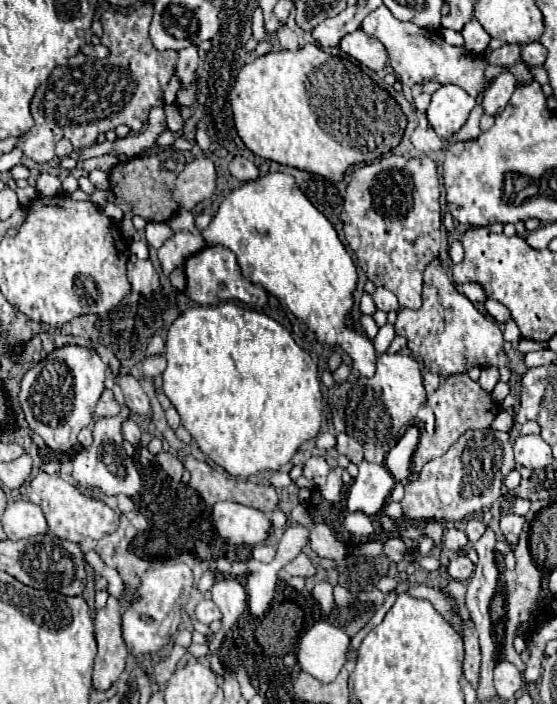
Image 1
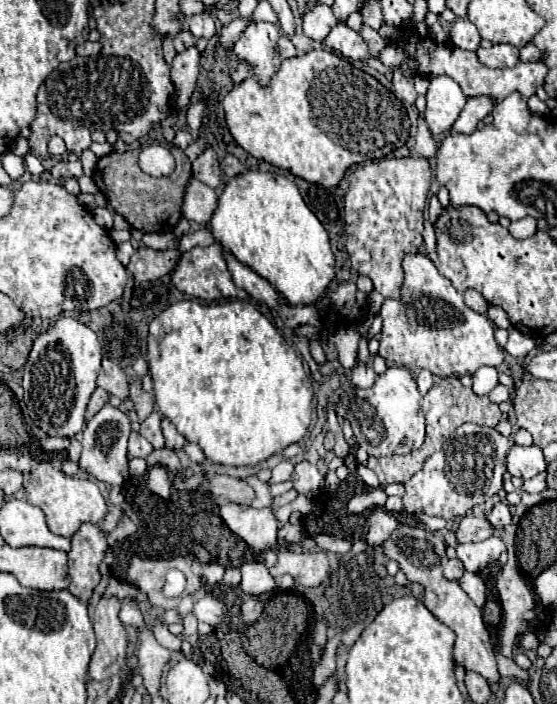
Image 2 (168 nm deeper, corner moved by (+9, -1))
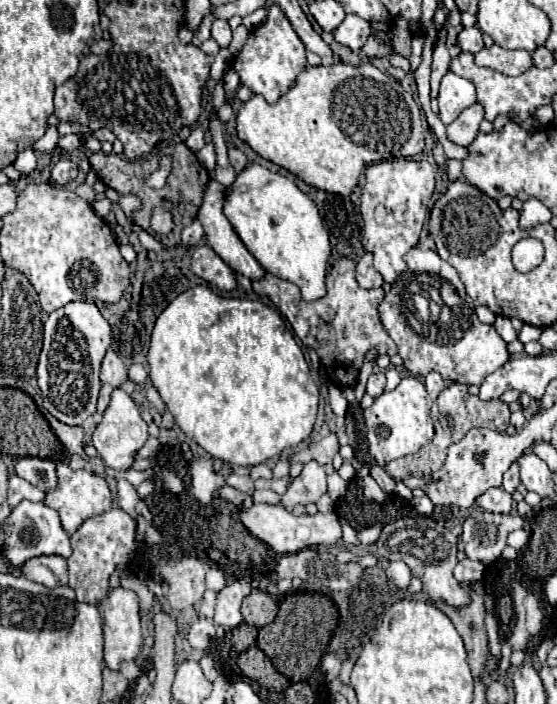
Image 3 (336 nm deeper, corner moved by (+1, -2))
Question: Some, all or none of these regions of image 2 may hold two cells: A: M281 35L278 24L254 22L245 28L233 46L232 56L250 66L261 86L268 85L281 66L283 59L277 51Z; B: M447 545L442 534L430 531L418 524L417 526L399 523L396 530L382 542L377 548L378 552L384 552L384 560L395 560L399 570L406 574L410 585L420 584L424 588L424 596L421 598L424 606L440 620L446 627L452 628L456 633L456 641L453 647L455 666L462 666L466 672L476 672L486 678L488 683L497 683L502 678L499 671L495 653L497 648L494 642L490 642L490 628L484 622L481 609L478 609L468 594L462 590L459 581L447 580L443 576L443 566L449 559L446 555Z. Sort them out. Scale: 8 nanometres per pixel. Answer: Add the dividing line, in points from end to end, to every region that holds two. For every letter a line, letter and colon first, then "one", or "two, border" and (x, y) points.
A: one
B: one

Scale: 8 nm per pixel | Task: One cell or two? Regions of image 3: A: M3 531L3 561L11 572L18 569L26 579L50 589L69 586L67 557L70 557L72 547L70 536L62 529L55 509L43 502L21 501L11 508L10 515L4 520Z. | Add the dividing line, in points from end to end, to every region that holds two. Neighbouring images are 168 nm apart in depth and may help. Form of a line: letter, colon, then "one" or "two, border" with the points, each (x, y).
A: two, border (3, 556), (7, 556), (17, 565), (39, 554), (58, 554), (66, 558)

